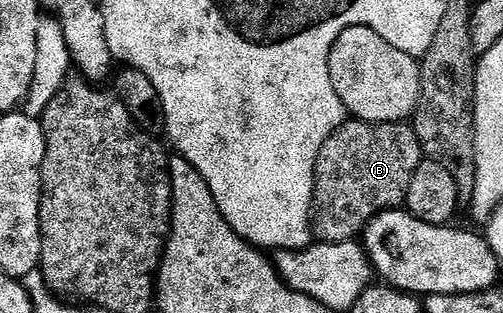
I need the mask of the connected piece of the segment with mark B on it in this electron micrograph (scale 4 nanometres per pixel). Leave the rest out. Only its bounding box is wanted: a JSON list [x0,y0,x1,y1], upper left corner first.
[311,119,425,244]

